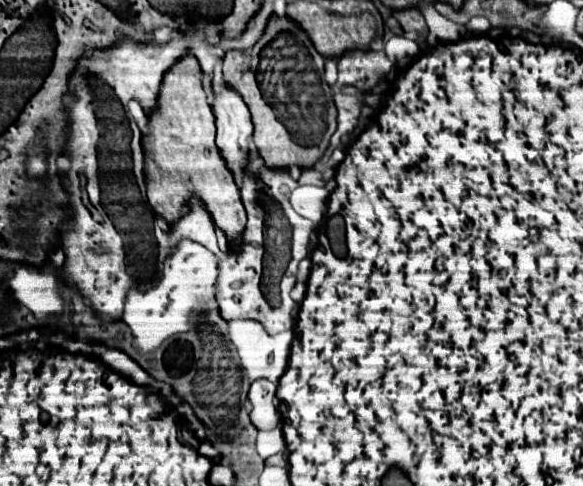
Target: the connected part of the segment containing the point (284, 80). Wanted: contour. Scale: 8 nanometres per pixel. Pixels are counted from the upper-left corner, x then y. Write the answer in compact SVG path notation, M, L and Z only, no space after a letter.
M287 16L269 18L267 30L261 40L249 52L227 52L223 58L223 82L233 90L243 94L243 102L251 110L253 120L253 142L257 146L259 156L263 158L267 168L275 170L291 170L291 168L313 168L329 146L329 138L337 128L337 110L333 104L331 88L323 82L323 66L325 58L317 54L307 34L295 26Z

